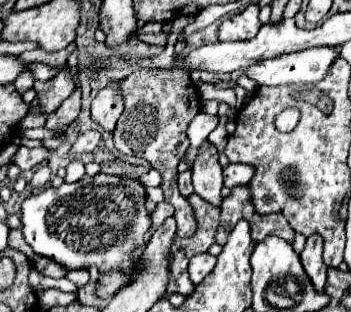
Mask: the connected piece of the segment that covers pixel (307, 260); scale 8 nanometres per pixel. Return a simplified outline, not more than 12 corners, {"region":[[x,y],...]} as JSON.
{"region":[[312,235],[300,255],[316,293],[324,293],[322,237]]}

